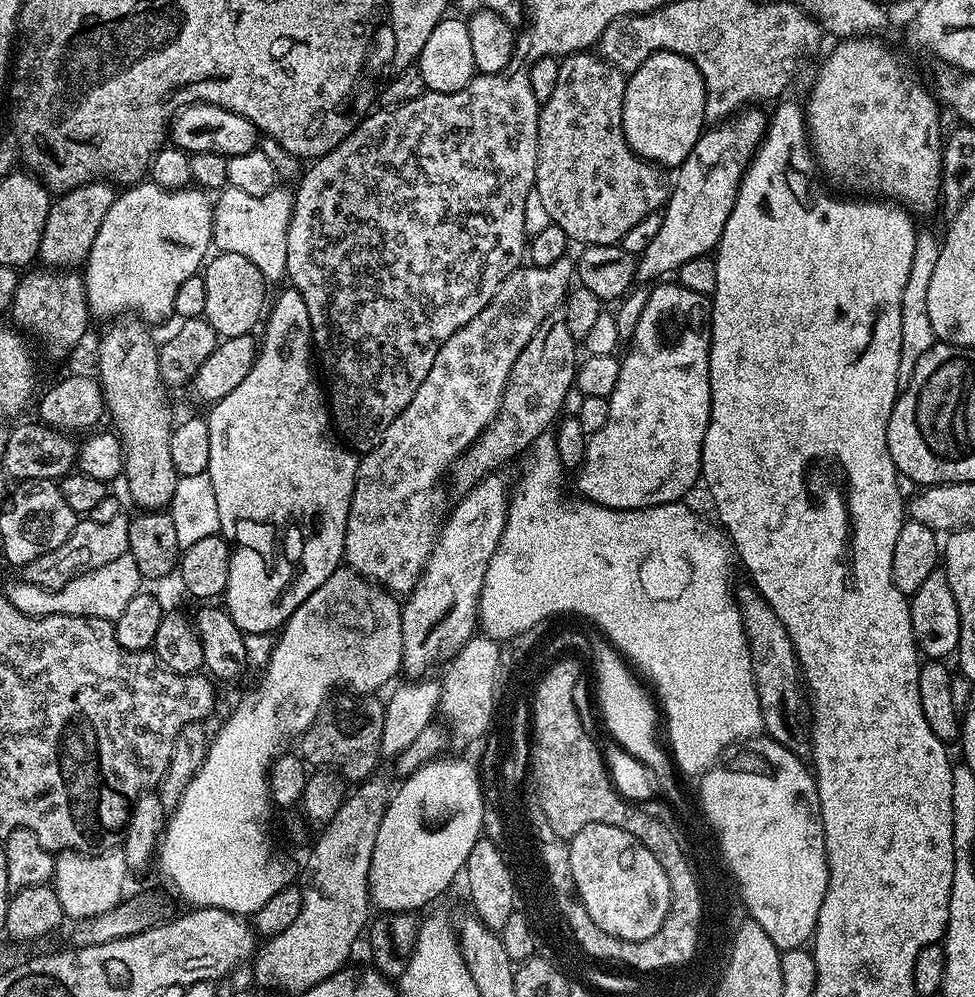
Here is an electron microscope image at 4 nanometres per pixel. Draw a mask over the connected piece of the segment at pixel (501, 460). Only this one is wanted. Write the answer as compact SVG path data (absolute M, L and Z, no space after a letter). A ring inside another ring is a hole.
M549 318L538 326L534 338L526 342L522 354L518 354L518 362L514 362L510 370L496 417L451 469L450 476L456 480L464 479L457 482L457 493L469 492L477 480L495 473L511 456L519 452L527 453L533 442L557 423L561 415L560 407L568 396L568 388L570 392L576 379L576 348L578 352L578 342L570 330L566 330L563 318Z

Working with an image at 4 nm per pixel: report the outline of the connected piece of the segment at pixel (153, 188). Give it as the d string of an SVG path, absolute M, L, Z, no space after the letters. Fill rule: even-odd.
M151 182L125 187L117 195L98 226L98 238L82 268L88 311L93 317L135 314L153 322L173 315L178 286L201 271L213 247L214 204L208 196L196 186L159 188Z

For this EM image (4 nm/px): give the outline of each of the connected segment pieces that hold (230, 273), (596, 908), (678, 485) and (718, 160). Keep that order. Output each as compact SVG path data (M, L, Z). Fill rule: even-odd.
M216 252L203 265L202 275L206 282L206 310L203 319L214 326L217 337L249 335L253 331L252 327L261 323L266 312L266 281L258 266L250 262L250 258L242 258L242 254Z
M591 824L567 841L568 869L584 913L606 934L619 940L654 938L668 917L672 887L662 862L626 830Z
M660 282L649 291L646 298L646 306L642 306L642 318L638 318L638 326L634 326L634 334L632 335L630 343L627 345L628 353L622 356L620 360L620 373L618 374L618 382L614 386L612 395L608 397L608 405L610 406L610 418L606 418L606 426L602 426L602 430L591 433L587 437L586 447L584 449L584 460L580 463L576 476L576 488L581 497L585 500L591 500L593 504L601 504L607 508L653 508L659 504L671 504L684 498L684 495L695 486L696 480L701 479L702 473L700 471L700 459L702 458L702 442L706 438L706 426L710 422L710 406L712 405L712 395L710 394L710 312L706 307L706 298L702 294L698 294L694 290L686 290L679 284L679 282L671 282L672 284L664 284L668 282Z
M745 106L734 118L719 126L709 127L694 150L690 150L688 157L675 169L668 202L662 209L661 225L636 261L637 281L659 281L667 277L664 276L667 272L668 275L675 273L682 262L709 255L719 244L726 218L730 218L730 210L736 201L744 169L768 129L768 116L760 108L763 107Z

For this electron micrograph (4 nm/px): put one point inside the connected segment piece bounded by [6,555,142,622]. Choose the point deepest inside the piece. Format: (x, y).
(104, 592)

